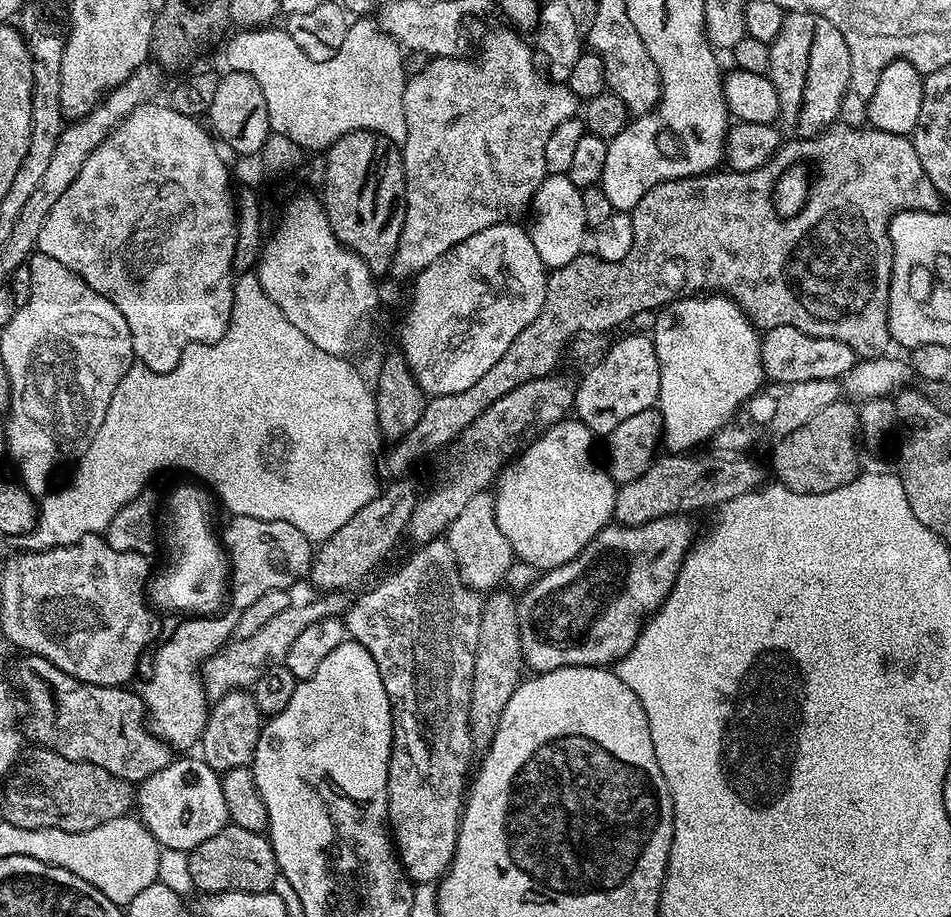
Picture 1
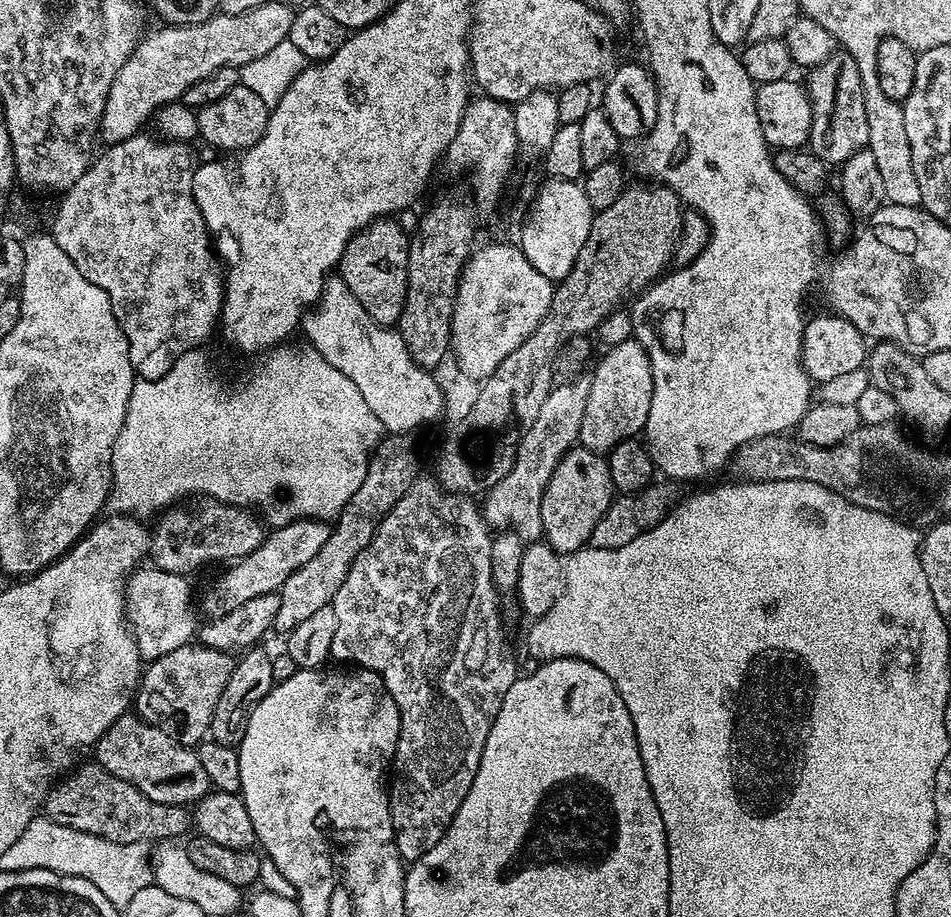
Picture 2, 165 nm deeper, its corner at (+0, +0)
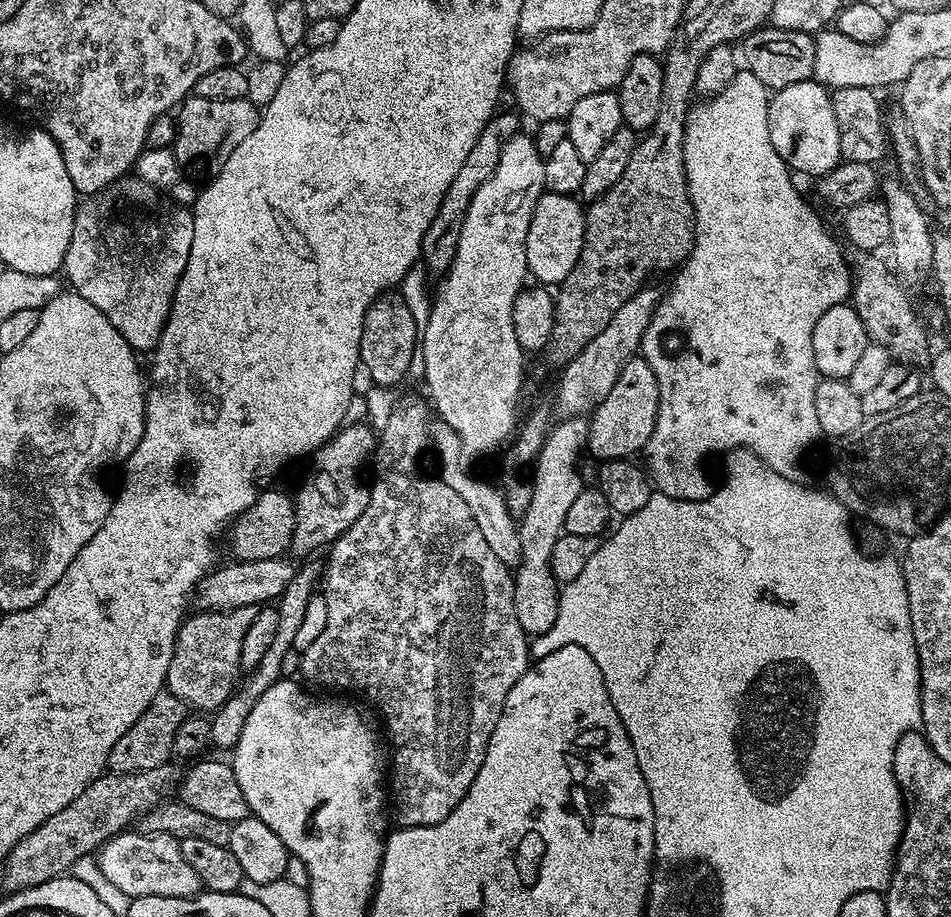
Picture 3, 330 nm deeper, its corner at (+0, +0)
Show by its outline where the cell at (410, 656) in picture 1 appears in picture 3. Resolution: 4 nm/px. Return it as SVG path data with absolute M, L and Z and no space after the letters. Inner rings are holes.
M414 396L400 400L392 408L384 429L379 429L376 451L370 468L370 491L366 510L338 537L327 549L328 562L323 565L322 595L326 598L326 627L315 642L310 642L300 653L301 664L299 675L309 685L321 684L324 688L341 688L341 693L357 692L365 696L378 711L384 715L384 724L388 727L388 736L392 739L392 760L390 756L390 804L396 807L396 824L402 828L414 826L434 826L466 798L474 778L478 778L478 770L482 770L482 762L486 758L486 750L490 742L490 734L494 734L494 726L498 726L498 718L502 714L502 706L506 702L506 694L522 678L522 674L530 666L530 640L525 635L514 610L513 573L509 565L503 564L490 550L486 538L482 538L482 530L478 530L478 522L474 522L474 514L466 507L466 502L446 486L439 475L424 469L424 455L430 452L430 428L427 405Z

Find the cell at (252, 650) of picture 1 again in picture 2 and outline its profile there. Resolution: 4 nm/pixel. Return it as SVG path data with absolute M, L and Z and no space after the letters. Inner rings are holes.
M193 642L162 658L151 661L143 669L134 697L134 712L147 724L171 732L181 744L196 746L209 735L211 712L226 687L233 668L233 657L206 645Z

